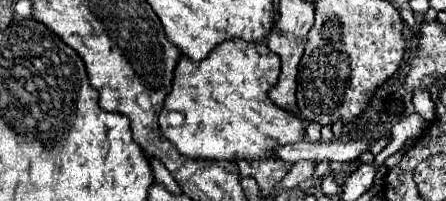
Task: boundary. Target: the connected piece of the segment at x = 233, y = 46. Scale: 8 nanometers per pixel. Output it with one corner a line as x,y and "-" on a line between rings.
230,38
220,42
208,58
202,62
194,62
188,56
180,56
172,90
164,100
164,108
158,114
162,134
178,148
180,154
188,158
204,158
204,160
262,160
274,158
274,146
294,144
304,138
302,122
284,108
276,108
276,104
268,98
270,86
280,76
280,56
270,52
266,42
246,42
242,38

